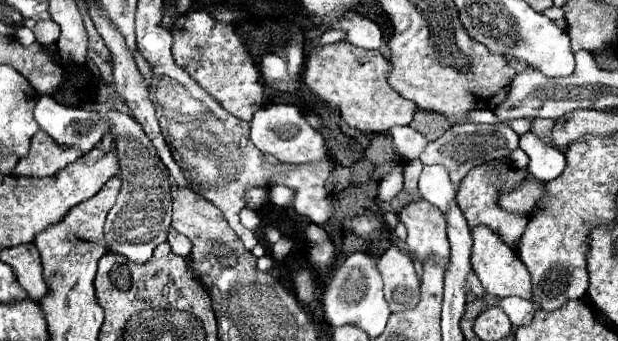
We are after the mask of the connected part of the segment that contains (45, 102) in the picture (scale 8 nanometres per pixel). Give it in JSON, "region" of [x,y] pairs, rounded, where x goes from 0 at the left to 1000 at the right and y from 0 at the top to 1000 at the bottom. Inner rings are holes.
{"region":[[[68,279],[58,299],[55,343],[65,378],[74,384],[94,425],[107,431],[126,431],[136,449],[142,449],[172,390],[184,402],[191,455],[194,455],[194,525],[197,554],[184,595],[184,607],[175,625],[168,689],[172,689],[172,730],[181,742],[197,742],[201,754],[233,771],[246,754],[246,736],[252,718],[269,707],[272,672],[275,672],[275,630],[278,630],[278,595],[275,595],[275,531],[272,501],[259,460],[252,455],[252,437],[246,431],[243,408],[230,384],[230,372],[204,331],[194,326],[136,326],[120,314],[104,314],[84,284]]]}

